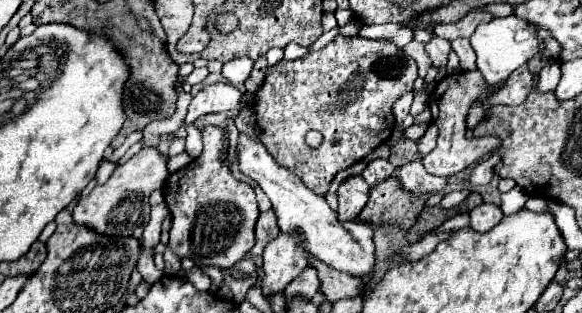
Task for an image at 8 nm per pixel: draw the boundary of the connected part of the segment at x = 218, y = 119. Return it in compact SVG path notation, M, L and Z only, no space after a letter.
M227 111L227 113L211 113L211 115L203 115L203 117L199 117L197 121L195 121L195 127L201 131L203 127L207 127L207 125L215 125L215 127L221 127L223 129L223 133L225 133L225 137L227 139L223 139L223 143L225 143L225 149L221 151L221 159L225 159L225 153L227 153L227 147L229 147L229 131L227 131L227 121L229 119L235 119L239 115L239 111Z

